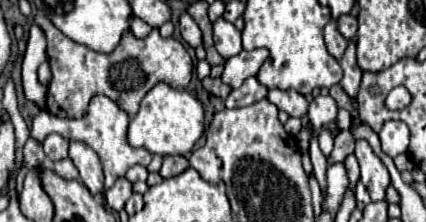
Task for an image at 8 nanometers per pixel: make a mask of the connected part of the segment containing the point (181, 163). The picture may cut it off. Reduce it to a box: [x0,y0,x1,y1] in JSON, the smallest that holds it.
[161,155,189,177]

